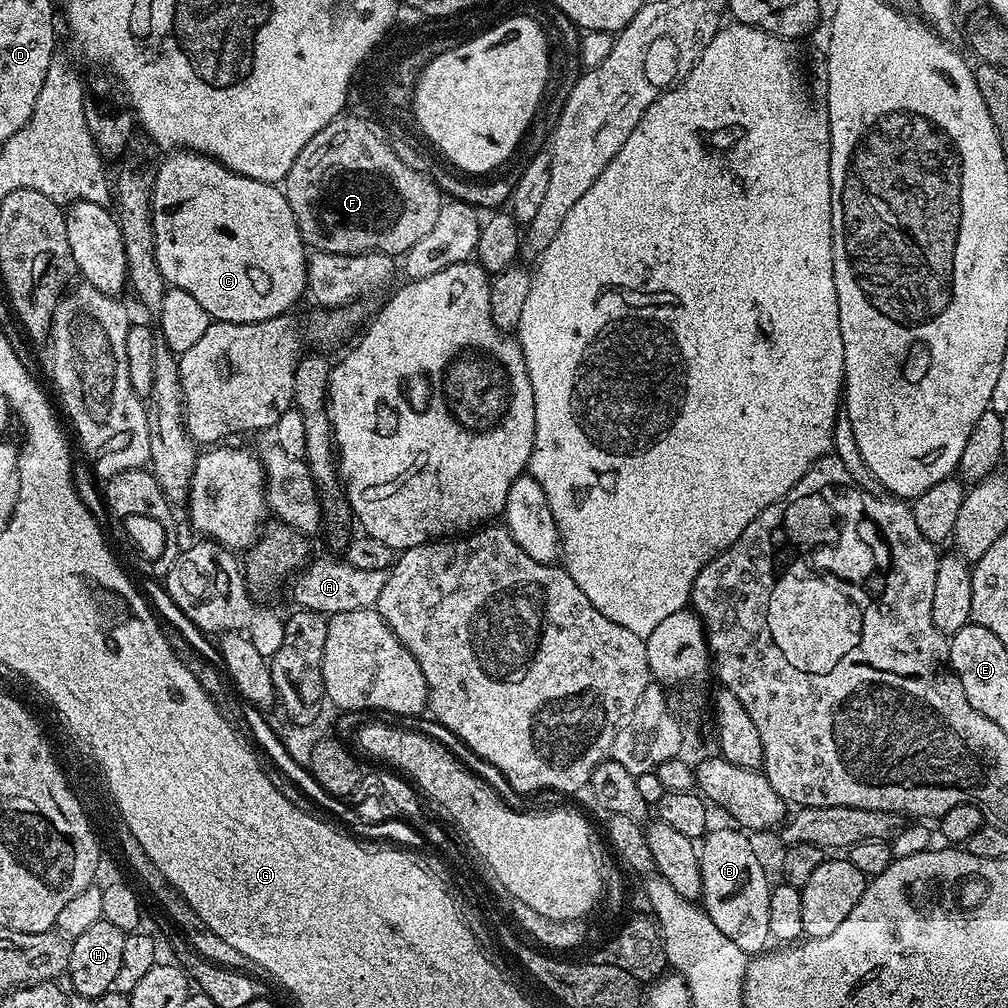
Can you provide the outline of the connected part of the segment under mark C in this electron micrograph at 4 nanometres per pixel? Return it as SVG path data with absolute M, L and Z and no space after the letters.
M176 150L165 156L168 157L159 161L157 181L154 182L152 194L154 254L165 283L178 290L186 290L186 294L191 294L206 309L206 314L212 317L213 321L253 324L291 313L293 311L291 308L299 302L300 295L305 295L308 287L308 256L306 245L300 239L298 222L294 222L290 202L286 202L283 191L277 185L238 176L226 166L219 164L217 160L213 160L210 156L201 156L199 152Z

